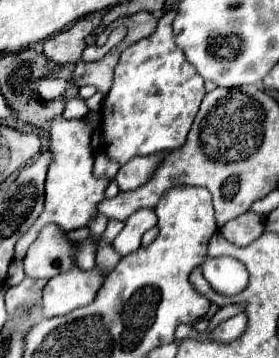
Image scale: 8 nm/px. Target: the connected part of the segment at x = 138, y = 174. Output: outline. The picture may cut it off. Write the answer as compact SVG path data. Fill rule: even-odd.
M157 152L157 154L153 154L153 156L135 158L135 162L127 164L127 166L121 166L119 172L115 174L115 180L117 180L119 188L121 188L121 192L125 192L125 190L135 190L135 188L139 188L141 184L145 184L145 182L151 178L153 170L157 168L159 158L163 158L163 156L165 156L165 152Z

